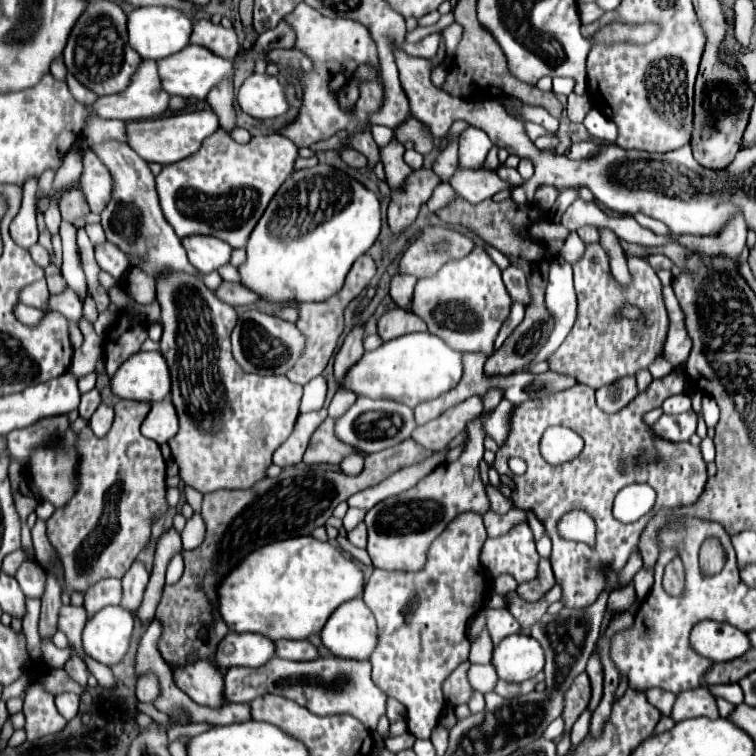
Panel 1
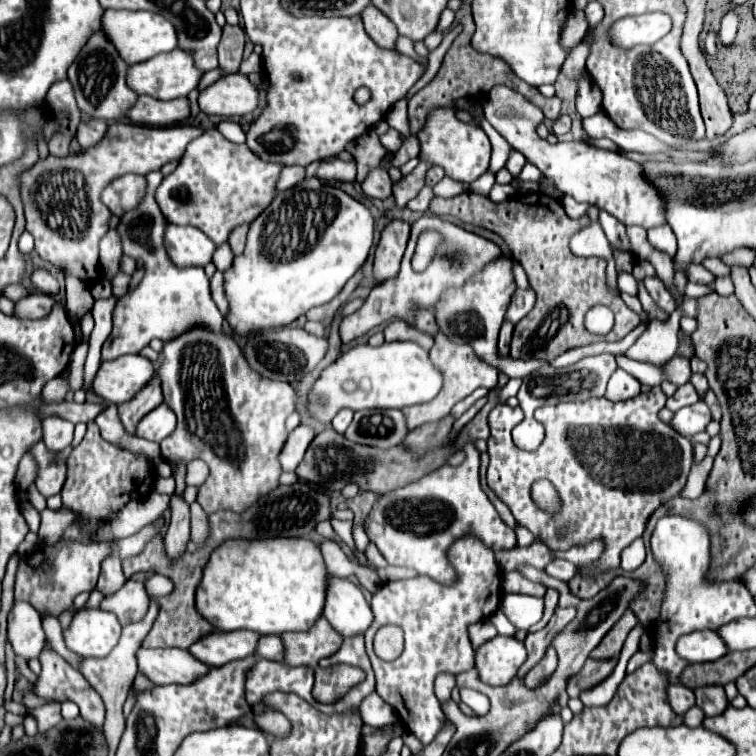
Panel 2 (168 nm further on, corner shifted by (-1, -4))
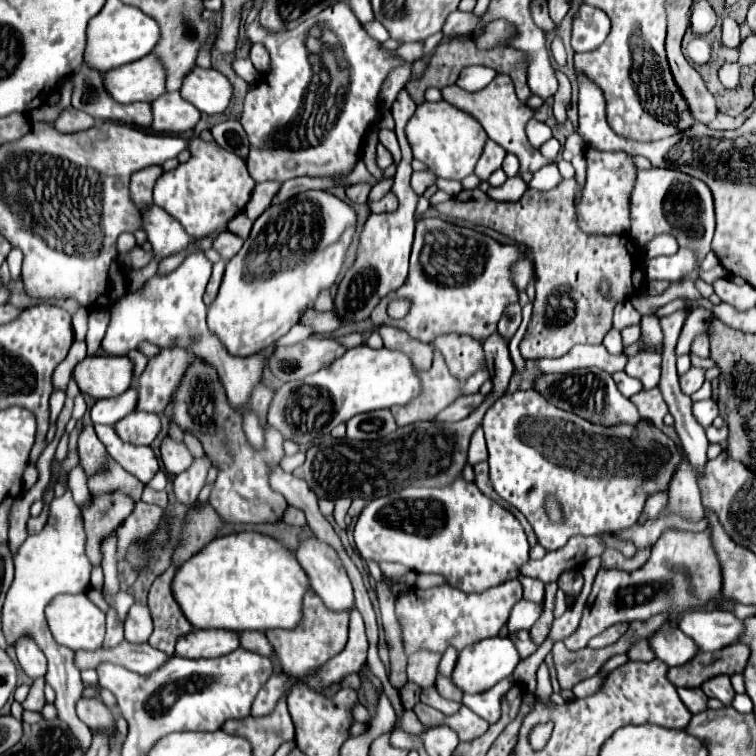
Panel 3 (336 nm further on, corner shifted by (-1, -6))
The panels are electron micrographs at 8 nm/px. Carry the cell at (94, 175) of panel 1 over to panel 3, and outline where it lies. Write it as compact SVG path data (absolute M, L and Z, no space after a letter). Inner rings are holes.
M147 167L147 169L131 175L131 185L129 185L131 201L137 207L141 217L153 205L153 185L161 173L163 173L161 167Z

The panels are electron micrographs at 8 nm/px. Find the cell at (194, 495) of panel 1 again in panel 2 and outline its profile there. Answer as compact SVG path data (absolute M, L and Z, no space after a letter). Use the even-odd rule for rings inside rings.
M197 459L191 461L187 465L187 485L199 485L199 483L203 483L207 479L207 473L209 473L209 469L207 469L205 461L197 461Z

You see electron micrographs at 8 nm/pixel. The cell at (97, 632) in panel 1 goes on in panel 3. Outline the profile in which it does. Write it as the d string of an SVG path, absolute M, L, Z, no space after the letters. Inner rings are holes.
M59 595L59 599L47 607L47 619L55 641L63 647L69 647L73 651L95 651L103 645L105 613L95 607L87 595Z

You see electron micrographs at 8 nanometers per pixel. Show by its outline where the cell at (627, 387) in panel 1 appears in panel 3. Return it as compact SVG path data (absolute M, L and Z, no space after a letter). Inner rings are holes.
M625 371L613 373L613 379L615 379L619 391L621 391L625 397L631 397L631 395L635 395L635 393L639 393L639 391L643 389L643 383L641 383L639 379L635 379L635 377L629 377Z

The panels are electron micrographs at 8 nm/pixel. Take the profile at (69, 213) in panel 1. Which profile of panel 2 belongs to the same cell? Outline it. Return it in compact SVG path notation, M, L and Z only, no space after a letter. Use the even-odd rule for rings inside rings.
M125 121L111 123L107 137L91 149L69 153L67 157L39 159L31 169L19 175L19 195L23 197L23 211L27 231L35 237L35 251L65 275L73 275L85 283L99 279L99 241L109 231L111 211L103 205L101 193L115 179L125 173L149 173L161 169L173 159L181 159L185 147L203 133L199 127L145 127Z

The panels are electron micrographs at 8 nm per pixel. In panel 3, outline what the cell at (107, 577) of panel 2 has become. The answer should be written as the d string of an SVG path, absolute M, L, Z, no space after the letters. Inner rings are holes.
M105 493L91 497L91 501L81 509L87 531L87 557L93 565L101 565L103 539L119 529L119 525L131 515L133 505L135 503L123 493Z

